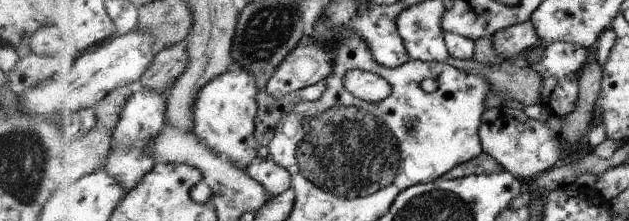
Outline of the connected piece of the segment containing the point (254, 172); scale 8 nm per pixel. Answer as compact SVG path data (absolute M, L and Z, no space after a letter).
M267 159L248 167L247 171L254 179L257 179L272 195L286 193L293 183L290 171L276 163L274 159Z

